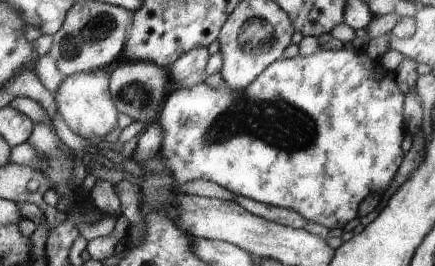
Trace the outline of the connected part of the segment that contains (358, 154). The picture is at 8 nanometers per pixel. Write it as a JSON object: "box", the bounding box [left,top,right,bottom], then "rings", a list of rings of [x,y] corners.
{"box":[157,49,406,229],"rings":[[[345,49],[335,50],[318,50],[312,55],[298,54],[292,59],[279,59],[270,67],[264,69],[260,73],[254,84],[246,89],[230,89],[228,85],[222,84],[217,88],[208,87],[205,82],[194,85],[194,87],[178,88],[172,90],[167,96],[166,103],[161,109],[157,119],[160,123],[162,131],[164,131],[164,139],[158,153],[162,155],[164,161],[167,162],[170,171],[174,173],[176,183],[186,183],[194,180],[206,180],[217,183],[228,189],[232,193],[250,197],[260,203],[266,205],[276,205],[293,209],[306,221],[310,223],[319,223],[328,229],[337,229],[343,227],[356,217],[358,213],[358,205],[360,201],[368,195],[368,193],[382,193],[388,189],[388,185],[392,183],[392,177],[396,175],[400,163],[402,163],[402,139],[406,137],[406,125],[404,125],[404,93],[400,91],[398,83],[396,83],[396,72],[384,69],[384,66],[378,59],[372,59],[366,50]]]}

